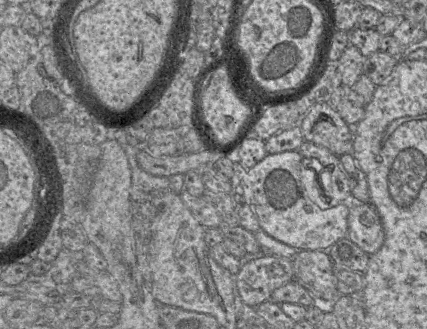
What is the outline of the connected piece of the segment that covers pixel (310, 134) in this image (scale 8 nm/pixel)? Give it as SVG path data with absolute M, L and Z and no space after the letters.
M318 102L298 125L305 141L324 147L337 156L352 154L354 135L329 102Z

